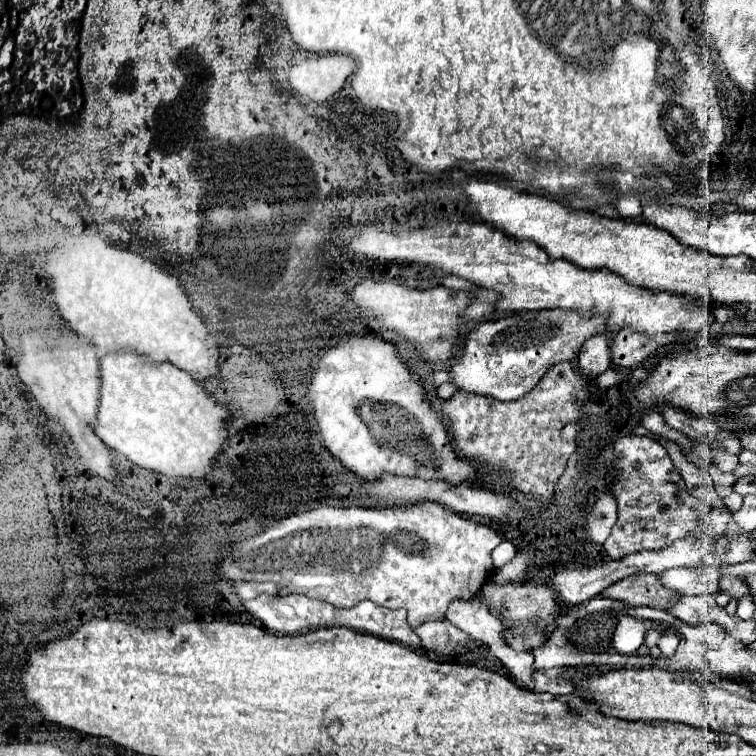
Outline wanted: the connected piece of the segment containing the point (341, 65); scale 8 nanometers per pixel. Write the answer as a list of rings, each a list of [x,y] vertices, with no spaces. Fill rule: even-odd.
[[[346,55],[310,57],[290,69],[290,87],[316,103],[326,101],[340,91],[354,73],[354,59]]]

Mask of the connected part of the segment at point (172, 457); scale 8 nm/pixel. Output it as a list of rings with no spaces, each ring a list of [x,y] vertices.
[[[132,351],[108,353],[100,359],[102,369],[102,393],[100,393],[100,411],[98,411],[98,437],[112,447],[116,453],[126,457],[130,463],[162,473],[166,477],[192,477],[202,479],[212,473],[214,463],[224,453],[224,443],[228,441],[226,423],[232,419],[232,413],[226,405],[214,401],[188,373],[174,369],[170,365],[156,365],[136,355]]]

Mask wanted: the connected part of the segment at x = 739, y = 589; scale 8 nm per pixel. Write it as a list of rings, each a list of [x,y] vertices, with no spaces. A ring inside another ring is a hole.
[[[724,575],[724,579],[720,579],[720,591],[726,591],[726,593],[730,593],[736,599],[752,595],[748,585],[744,583],[744,579],[738,577],[738,575]]]

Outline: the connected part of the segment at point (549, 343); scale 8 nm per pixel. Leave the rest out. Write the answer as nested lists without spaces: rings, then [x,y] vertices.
[[[550,309],[550,311],[526,311],[514,313],[500,321],[486,321],[472,329],[464,343],[464,349],[456,353],[456,361],[450,369],[452,383],[462,391],[480,393],[500,401],[520,399],[542,375],[560,361],[574,361],[582,343],[598,333],[606,331],[606,315],[584,319],[578,313]]]

